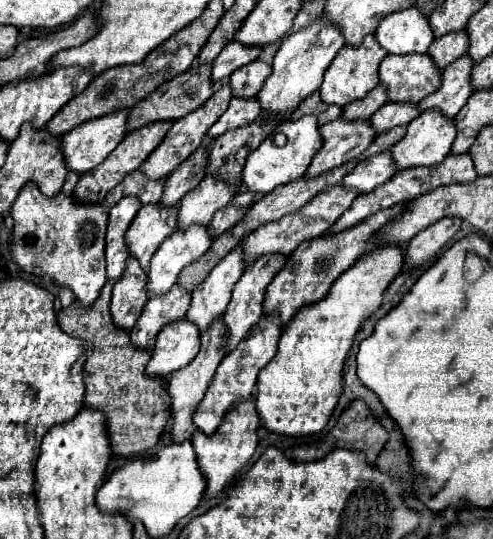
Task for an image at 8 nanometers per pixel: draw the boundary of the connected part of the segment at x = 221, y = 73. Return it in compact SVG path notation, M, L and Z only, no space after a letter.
M231 42L227 48L223 48L223 52L215 58L213 62L213 72L211 72L211 80L219 82L221 78L227 78L231 72L235 72L237 68L257 60L261 54L261 48L255 46L243 46L239 42Z

